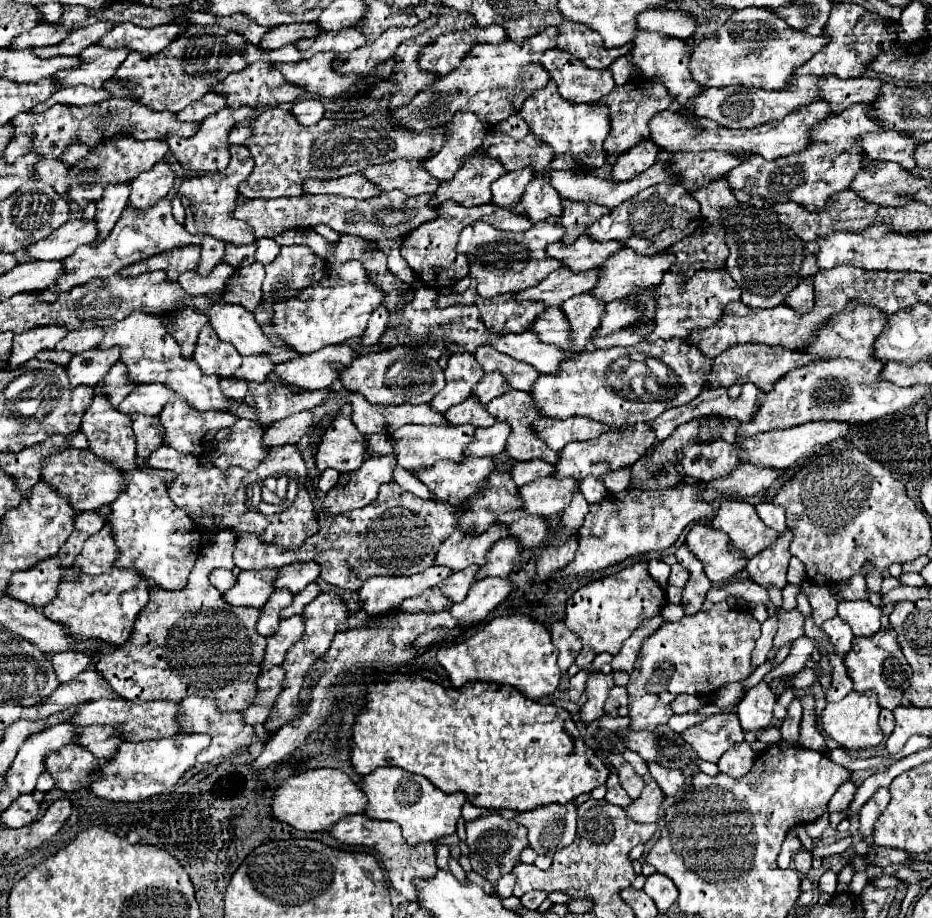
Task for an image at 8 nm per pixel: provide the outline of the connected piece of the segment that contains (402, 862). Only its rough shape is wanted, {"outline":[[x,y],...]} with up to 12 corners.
{"outline":[[365,813],[333,825],[341,843],[381,855],[393,889],[419,901],[415,879],[439,871],[437,845],[407,845],[395,821]]}

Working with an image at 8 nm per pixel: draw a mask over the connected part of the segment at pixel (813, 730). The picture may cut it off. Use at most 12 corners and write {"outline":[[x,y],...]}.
{"outline":[[801,697],[803,723],[799,745],[827,753],[823,735],[815,723],[815,701]]}

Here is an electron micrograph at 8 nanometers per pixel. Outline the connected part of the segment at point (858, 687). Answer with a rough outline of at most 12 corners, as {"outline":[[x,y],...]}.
{"outline":[[897,633],[855,639],[845,657],[857,693],[901,705],[913,677]]}

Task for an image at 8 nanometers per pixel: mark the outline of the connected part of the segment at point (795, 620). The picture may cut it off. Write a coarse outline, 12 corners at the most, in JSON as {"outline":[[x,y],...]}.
{"outline":[[771,589],[779,623],[773,647],[779,651],[803,635],[803,617],[781,607],[781,591]]}

